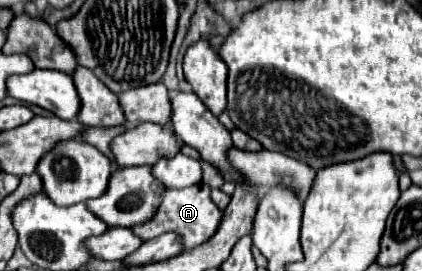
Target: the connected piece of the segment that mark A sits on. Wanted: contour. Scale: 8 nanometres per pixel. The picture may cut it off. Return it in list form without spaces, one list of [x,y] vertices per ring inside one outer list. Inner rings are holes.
[[[198,183],[198,185],[186,187],[186,189],[164,189],[160,207],[156,209],[154,217],[146,223],[134,225],[132,233],[136,237],[140,237],[142,241],[148,241],[148,239],[154,239],[162,233],[176,231],[182,241],[182,251],[188,251],[188,249],[194,249],[194,247],[206,243],[208,239],[212,239],[214,233],[218,231],[220,223],[222,223],[222,209],[218,209],[216,203],[212,201],[210,185]]]

